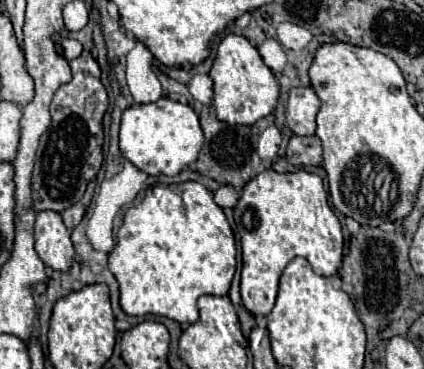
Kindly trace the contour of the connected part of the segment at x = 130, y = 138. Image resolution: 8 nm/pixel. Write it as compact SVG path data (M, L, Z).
M162 96L158 102L132 104L122 114L120 126L120 150L136 168L146 174L176 176L180 170L196 162L204 144L204 134L200 128L200 118L190 104L176 102Z

